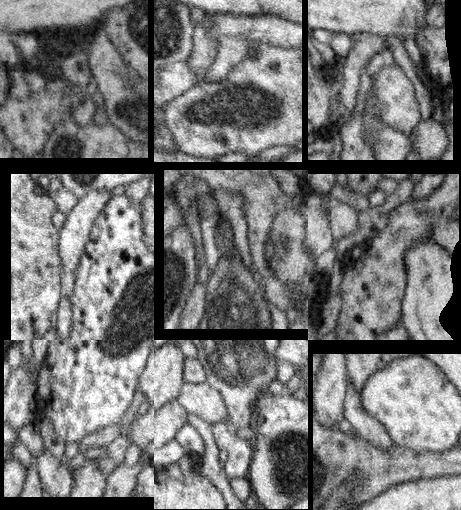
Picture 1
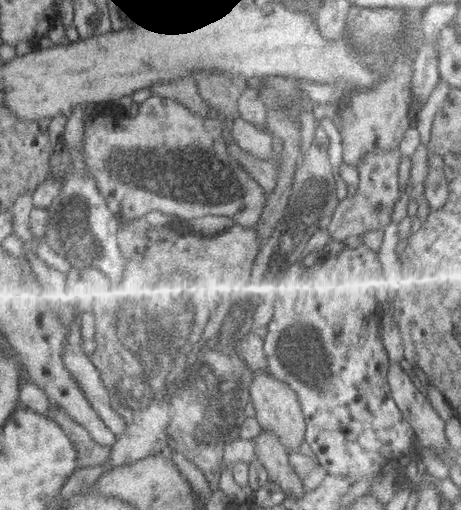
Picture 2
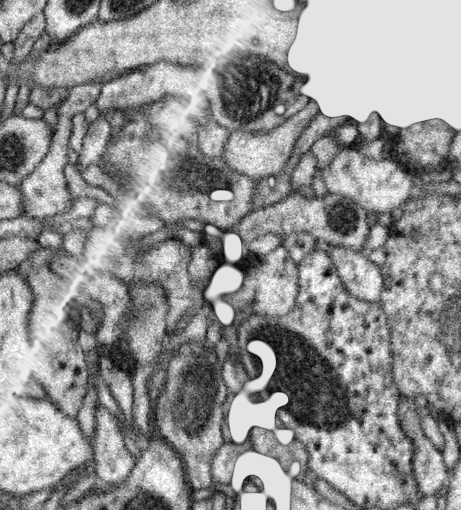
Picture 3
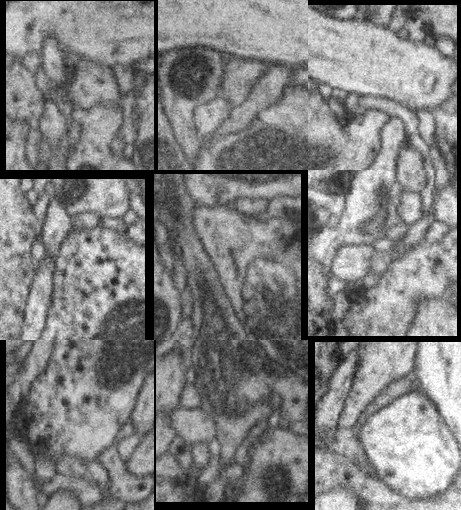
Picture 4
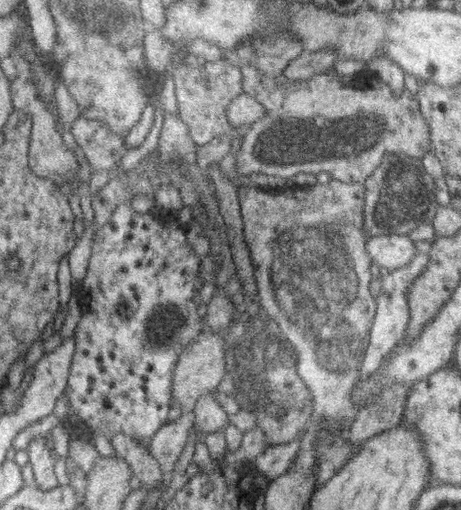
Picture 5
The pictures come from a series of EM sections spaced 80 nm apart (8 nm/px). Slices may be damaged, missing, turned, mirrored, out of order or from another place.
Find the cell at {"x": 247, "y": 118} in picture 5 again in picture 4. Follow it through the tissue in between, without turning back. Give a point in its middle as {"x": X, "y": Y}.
{"x": 209, "y": 117}

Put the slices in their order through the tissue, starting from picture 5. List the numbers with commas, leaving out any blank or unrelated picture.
5, 2, 4, 1, 3

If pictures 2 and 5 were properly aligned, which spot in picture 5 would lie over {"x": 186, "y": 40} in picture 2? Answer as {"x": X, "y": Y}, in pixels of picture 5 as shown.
{"x": 290, "y": 25}

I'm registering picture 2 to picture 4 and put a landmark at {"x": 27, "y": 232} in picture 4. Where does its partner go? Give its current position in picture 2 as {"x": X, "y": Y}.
{"x": 418, "y": 256}

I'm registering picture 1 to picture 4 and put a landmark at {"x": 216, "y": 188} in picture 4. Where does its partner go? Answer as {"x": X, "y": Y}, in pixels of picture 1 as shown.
{"x": 213, "y": 137}

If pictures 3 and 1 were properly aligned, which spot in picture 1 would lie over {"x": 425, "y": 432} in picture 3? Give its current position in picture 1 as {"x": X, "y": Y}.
{"x": 20, "y": 362}

